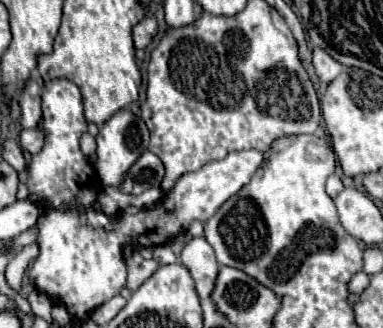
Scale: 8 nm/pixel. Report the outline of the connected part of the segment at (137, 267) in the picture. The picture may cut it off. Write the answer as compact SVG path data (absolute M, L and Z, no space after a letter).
M126 250L126 266L128 266L128 288L138 290L144 280L148 280L154 270L160 266L156 260L144 260L138 250Z

